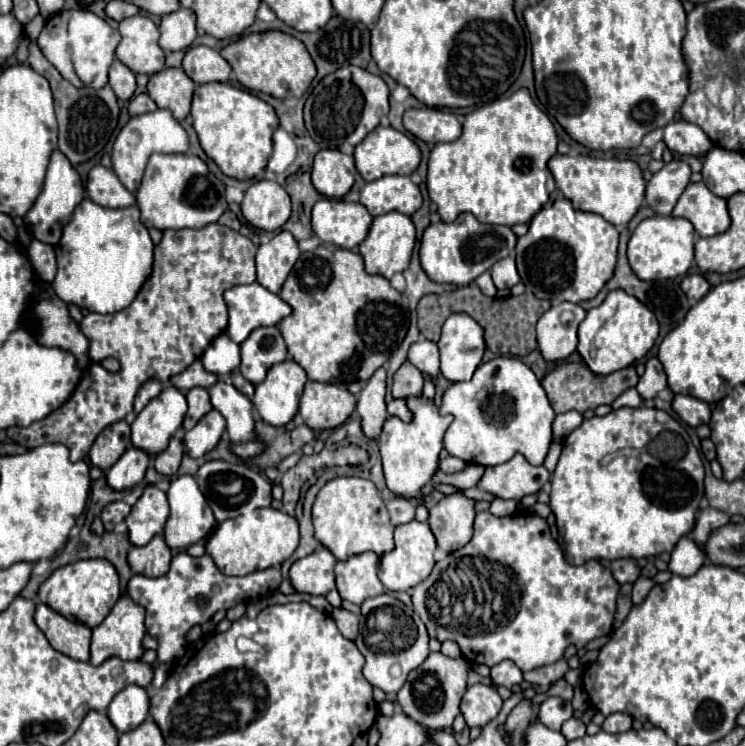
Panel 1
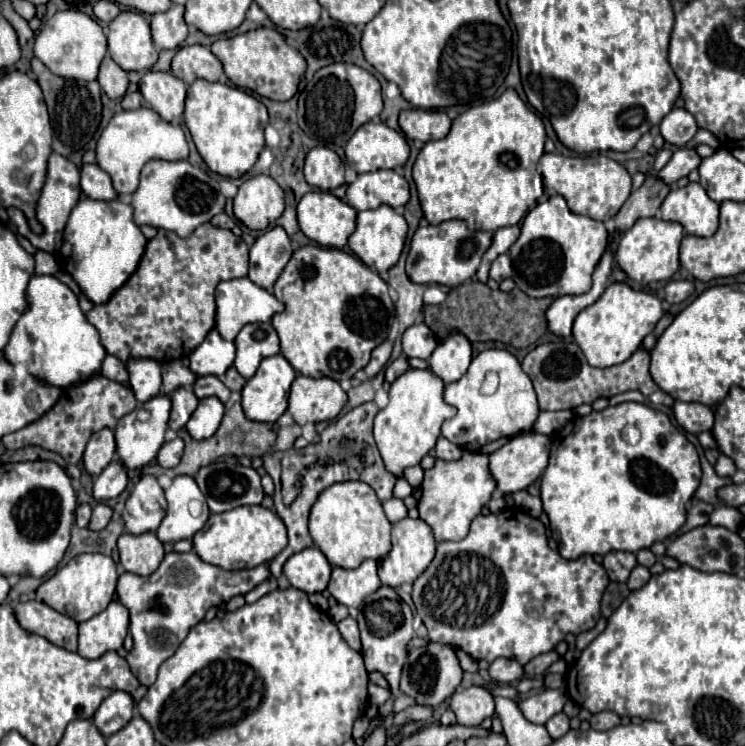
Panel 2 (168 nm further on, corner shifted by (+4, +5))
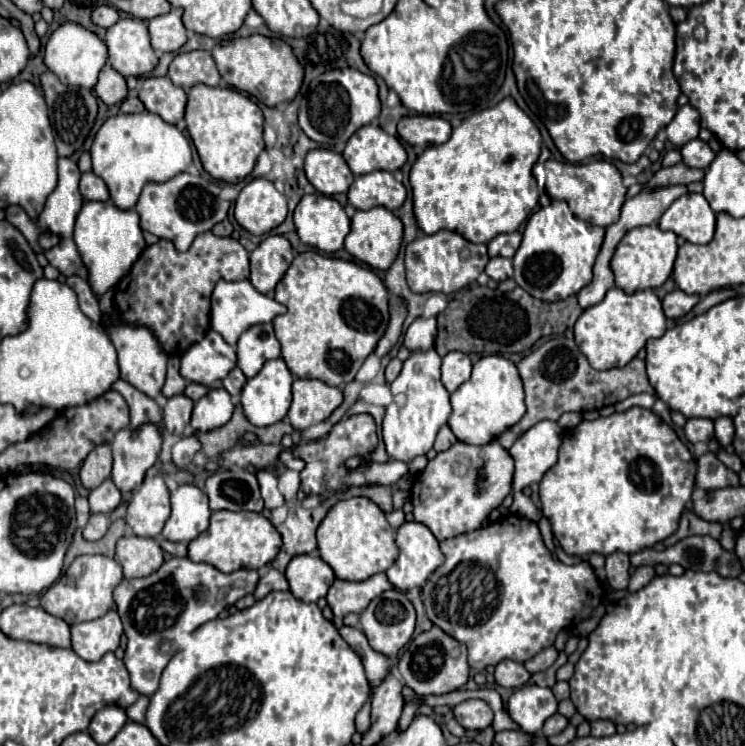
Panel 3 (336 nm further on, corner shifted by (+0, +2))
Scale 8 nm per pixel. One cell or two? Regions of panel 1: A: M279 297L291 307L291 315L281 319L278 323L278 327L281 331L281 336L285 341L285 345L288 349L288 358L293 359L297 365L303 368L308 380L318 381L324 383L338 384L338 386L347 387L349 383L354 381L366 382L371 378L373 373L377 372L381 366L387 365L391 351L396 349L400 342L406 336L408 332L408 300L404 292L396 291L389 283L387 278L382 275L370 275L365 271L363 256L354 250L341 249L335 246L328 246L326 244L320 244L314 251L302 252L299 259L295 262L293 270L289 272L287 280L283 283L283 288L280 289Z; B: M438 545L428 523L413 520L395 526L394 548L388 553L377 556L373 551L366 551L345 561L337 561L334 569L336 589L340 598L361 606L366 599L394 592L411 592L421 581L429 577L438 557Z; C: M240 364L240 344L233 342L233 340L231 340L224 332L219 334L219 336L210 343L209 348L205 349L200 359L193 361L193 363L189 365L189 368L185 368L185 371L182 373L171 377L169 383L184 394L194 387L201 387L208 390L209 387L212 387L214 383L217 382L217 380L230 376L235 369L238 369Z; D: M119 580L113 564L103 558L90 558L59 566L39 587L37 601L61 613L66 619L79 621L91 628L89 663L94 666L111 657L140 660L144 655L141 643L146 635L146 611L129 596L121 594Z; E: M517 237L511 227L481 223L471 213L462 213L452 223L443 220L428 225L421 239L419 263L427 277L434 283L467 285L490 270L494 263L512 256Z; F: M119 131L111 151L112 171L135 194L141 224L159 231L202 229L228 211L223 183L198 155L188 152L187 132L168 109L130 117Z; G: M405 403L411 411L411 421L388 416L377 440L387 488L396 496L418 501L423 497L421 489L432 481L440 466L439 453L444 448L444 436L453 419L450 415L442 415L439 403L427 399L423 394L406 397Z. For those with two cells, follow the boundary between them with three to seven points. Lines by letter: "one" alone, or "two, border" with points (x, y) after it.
A: one
B: two, border (380, 556), (377, 565), (377, 575), (385, 591)
C: two, border (200, 359), (202, 366), (219, 378)
D: two, border (122, 594), (102, 620), (91, 629)
E: one
F: two, border (187, 152), (155, 152), (147, 160), (140, 185), (133, 193)
G: one

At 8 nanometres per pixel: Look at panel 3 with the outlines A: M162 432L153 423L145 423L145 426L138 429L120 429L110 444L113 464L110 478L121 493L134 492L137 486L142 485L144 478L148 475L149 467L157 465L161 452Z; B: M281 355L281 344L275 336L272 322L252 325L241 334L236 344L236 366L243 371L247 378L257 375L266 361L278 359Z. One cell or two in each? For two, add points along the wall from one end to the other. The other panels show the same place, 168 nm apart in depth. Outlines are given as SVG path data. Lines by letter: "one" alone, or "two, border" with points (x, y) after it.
A: one
B: one

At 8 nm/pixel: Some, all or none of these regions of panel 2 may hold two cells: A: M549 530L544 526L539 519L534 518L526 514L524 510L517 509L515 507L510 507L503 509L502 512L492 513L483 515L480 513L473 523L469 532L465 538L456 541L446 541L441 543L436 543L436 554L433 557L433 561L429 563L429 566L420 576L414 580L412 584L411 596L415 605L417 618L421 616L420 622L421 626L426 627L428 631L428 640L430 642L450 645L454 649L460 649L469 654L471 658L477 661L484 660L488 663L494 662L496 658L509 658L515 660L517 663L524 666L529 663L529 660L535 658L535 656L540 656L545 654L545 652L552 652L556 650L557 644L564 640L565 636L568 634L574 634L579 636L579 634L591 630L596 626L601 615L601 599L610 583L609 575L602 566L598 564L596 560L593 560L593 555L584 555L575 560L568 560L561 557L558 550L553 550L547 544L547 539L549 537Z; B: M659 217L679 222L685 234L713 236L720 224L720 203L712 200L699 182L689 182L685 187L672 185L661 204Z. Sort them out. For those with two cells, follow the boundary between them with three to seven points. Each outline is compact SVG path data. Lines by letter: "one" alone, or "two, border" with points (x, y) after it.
A: one
B: one

